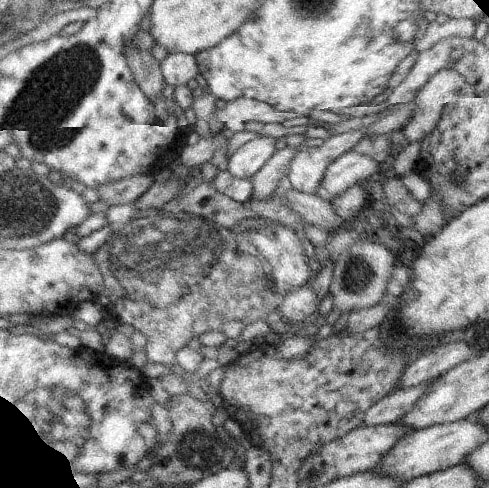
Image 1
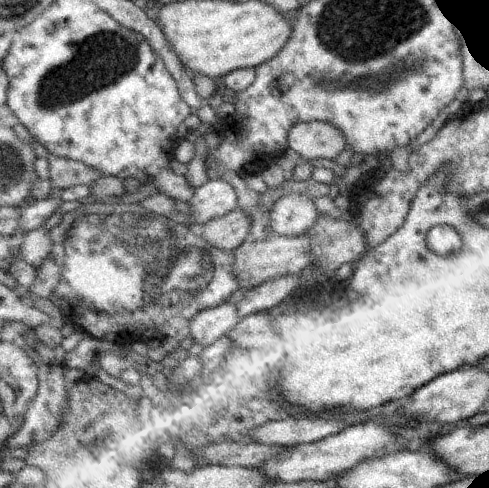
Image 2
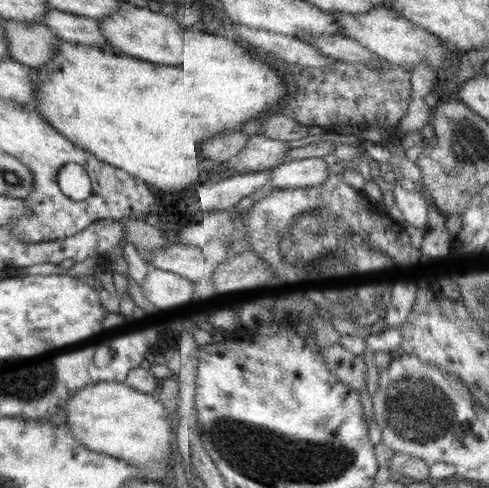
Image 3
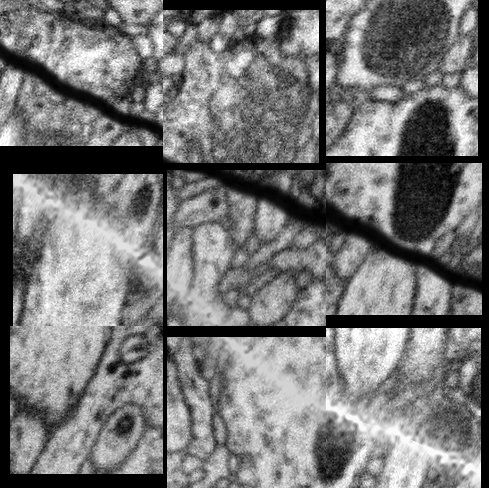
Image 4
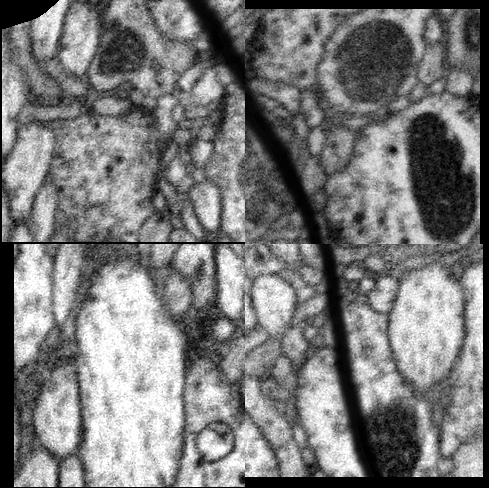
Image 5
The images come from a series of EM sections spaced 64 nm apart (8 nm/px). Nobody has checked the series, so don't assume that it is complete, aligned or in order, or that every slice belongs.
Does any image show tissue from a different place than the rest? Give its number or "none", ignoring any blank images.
none

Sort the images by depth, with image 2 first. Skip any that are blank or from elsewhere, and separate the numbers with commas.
2, 3, 5, 4, 1

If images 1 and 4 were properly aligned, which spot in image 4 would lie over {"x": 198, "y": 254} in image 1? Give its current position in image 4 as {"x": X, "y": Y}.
{"x": 230, "y": 150}

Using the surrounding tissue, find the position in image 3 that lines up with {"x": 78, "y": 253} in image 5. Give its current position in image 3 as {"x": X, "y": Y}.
{"x": 284, "y": 57}

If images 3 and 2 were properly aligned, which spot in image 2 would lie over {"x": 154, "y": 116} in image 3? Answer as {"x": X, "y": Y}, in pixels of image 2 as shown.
{"x": 417, "y": 337}

